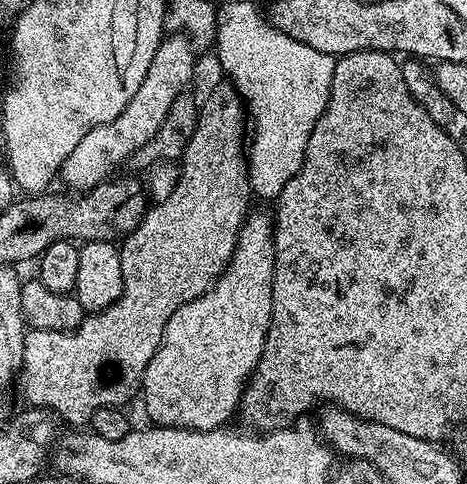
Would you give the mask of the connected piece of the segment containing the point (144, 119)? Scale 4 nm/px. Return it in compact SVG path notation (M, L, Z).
M169 33L162 38L151 61L151 69L147 69L147 77L143 77L143 85L139 85L135 97L127 101L127 109L123 109L123 113L115 117L115 121L91 129L91 133L87 133L87 137L83 137L79 145L75 145L71 157L63 161L59 179L70 187L70 192L84 193L106 182L120 163L122 165L128 161L136 150L155 136L163 119L167 117L172 102L182 95L185 86L193 79L193 52L195 47L184 34Z

